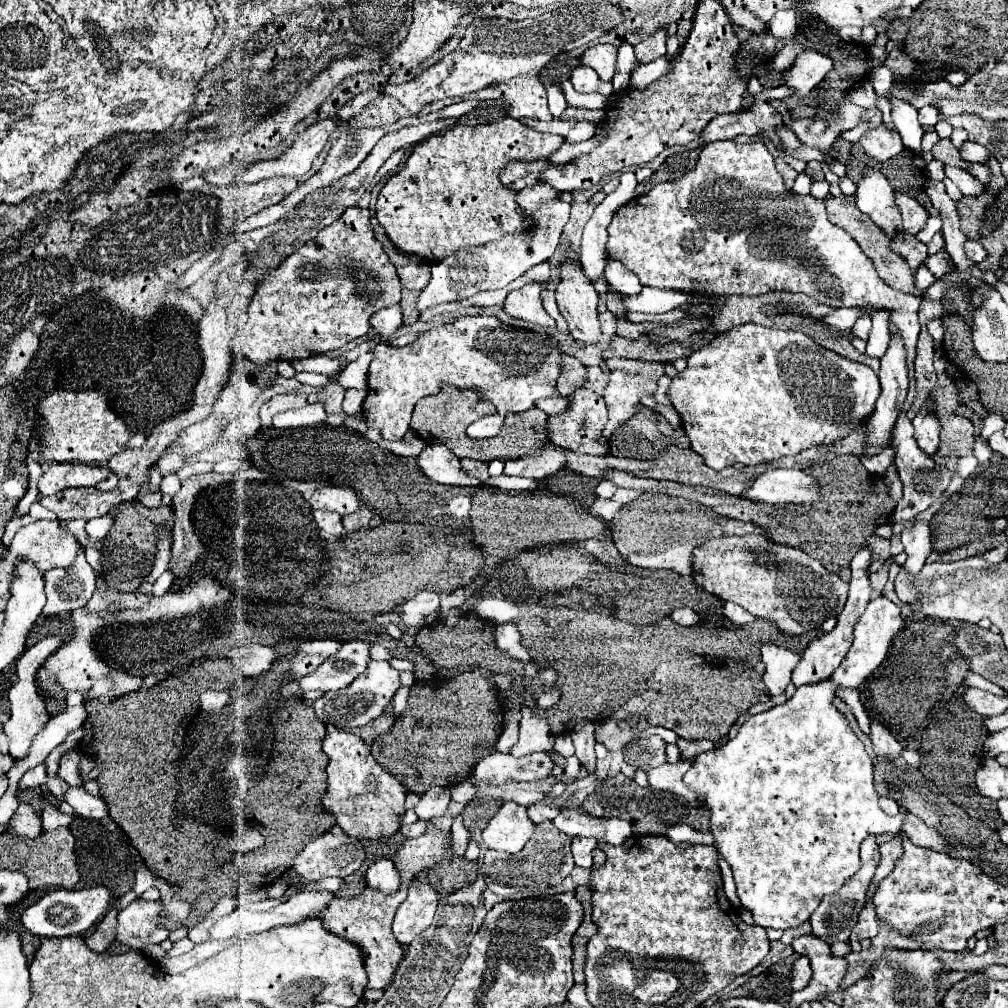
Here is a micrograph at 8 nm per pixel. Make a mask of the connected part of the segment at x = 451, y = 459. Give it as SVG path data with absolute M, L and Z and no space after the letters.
M443 444L427 446L417 458L417 468L421 474L425 474L427 478L439 484L469 484L469 486L483 484L481 480L461 472L459 458Z

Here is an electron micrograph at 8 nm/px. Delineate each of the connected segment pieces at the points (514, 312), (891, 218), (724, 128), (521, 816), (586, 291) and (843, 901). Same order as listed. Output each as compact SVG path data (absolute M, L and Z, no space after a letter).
M531 282L531 284L525 284L525 286L509 292L509 296L505 298L505 312L509 316L521 318L521 320L527 320L533 324L555 326L555 320L543 308L541 292L543 292L543 284L539 284L539 282Z
M868 167L863 180L857 184L857 208L869 214L875 224L891 236L903 232L901 214L893 204L893 188L887 178L875 168Z
M755 102L747 110L739 110L735 114L721 114L707 124L701 138L703 144L715 140L731 140L739 134L759 134L759 132L773 132L781 126L781 114L769 106L767 102Z
M509 800L503 802L495 816L481 832L483 844L491 850L503 850L509 854L519 852L533 834L533 822L527 818L525 806Z
M565 244L565 254L559 260L559 284L557 284L557 306L561 316L567 320L569 332L573 334L575 340L579 342L587 342L587 344L597 344L597 340L601 338L601 328L599 328L599 314L597 314L597 302L599 302L599 294L595 292L591 280L585 276L581 262L575 258L575 252L571 248L571 244Z
M865 838L863 844L861 844L861 870L837 892L837 896L825 896L821 906L811 914L809 922L813 926L813 936L833 944L833 942L847 942L849 940L849 934L853 930L853 926L857 924L859 920L859 912L863 910L865 906L865 894L867 894L867 888L875 876L875 868L877 868L877 860L879 860L879 848L875 844L875 838Z

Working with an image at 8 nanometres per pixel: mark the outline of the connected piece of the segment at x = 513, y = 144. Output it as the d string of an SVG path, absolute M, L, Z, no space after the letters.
M507 116L495 124L465 126L455 124L443 132L419 142L405 162L405 166L389 178L377 198L377 220L385 228L389 240L405 254L417 254L429 262L437 262L459 248L481 246L485 242L501 240L501 236L521 232L525 220L519 216L515 204L517 192L509 192L499 184L499 170L511 160L541 160L549 158L563 142L563 136L543 134L523 126L519 120Z

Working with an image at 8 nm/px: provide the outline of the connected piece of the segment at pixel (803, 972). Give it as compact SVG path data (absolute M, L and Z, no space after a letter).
M807 956L795 960L791 970L791 990L803 990L811 980L811 966Z

